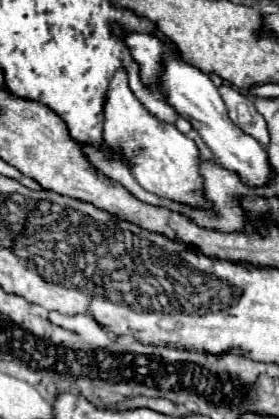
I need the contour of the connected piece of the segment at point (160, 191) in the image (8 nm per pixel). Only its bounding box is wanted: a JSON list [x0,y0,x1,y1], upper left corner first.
[103,70,207,206]

